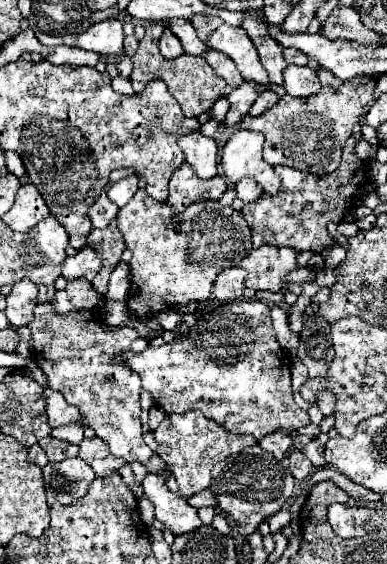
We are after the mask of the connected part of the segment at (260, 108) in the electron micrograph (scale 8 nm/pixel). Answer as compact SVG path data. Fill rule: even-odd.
M265 90L265 92L259 94L259 98L255 100L255 104L251 106L249 114L251 114L251 116L259 116L259 114L263 114L265 110L269 110L271 106L275 106L275 102L279 102L279 96L277 96L275 92L271 92L271 90Z

